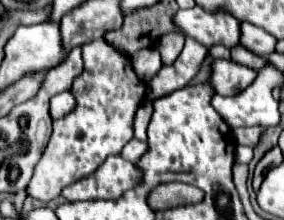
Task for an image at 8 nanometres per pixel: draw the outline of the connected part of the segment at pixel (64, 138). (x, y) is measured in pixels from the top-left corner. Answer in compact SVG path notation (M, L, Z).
M106 40L84 44L82 56L84 74L80 74L80 78L72 84L76 108L68 116L54 120L54 134L26 188L30 198L46 204L56 200L64 186L94 174L108 156L122 152L132 138L132 120L140 100L146 94L146 86L134 74L130 58L114 50Z

